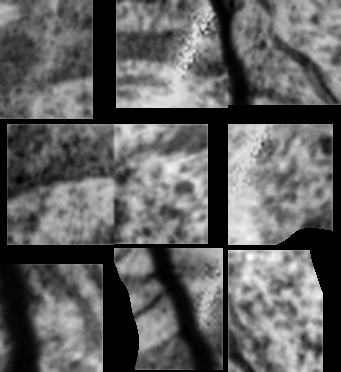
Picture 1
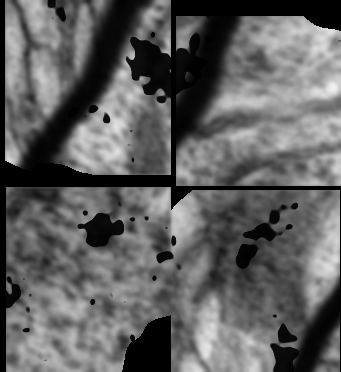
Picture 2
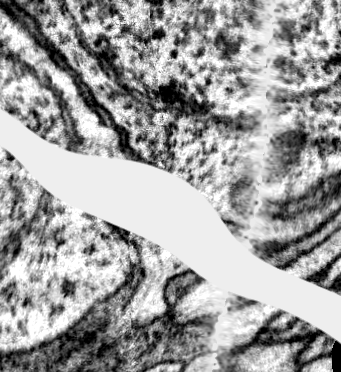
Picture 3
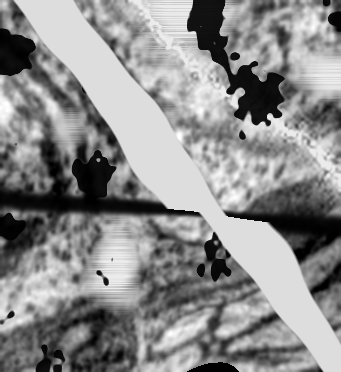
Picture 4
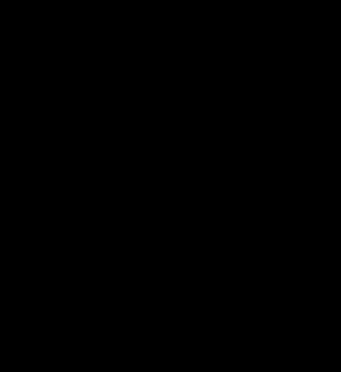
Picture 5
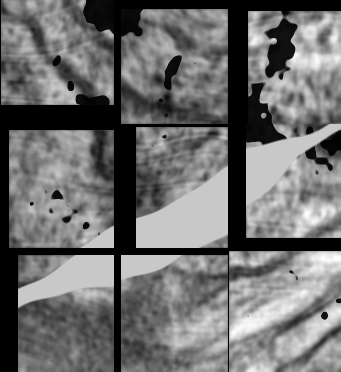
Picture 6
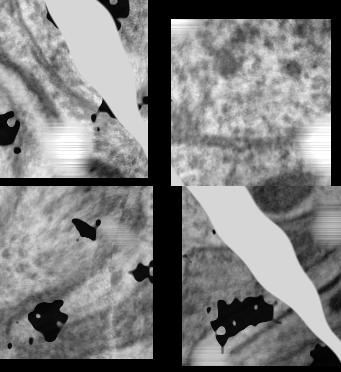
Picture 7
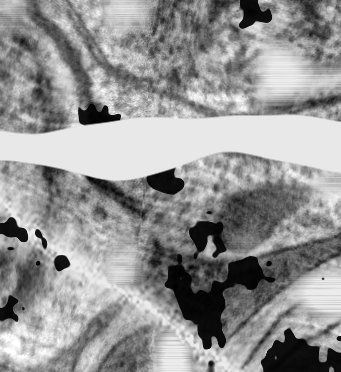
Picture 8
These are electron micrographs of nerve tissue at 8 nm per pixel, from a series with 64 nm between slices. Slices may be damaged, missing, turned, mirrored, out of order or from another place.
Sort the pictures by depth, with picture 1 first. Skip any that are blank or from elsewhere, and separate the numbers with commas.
1, 4, 8, 7, 3, 2, 6

